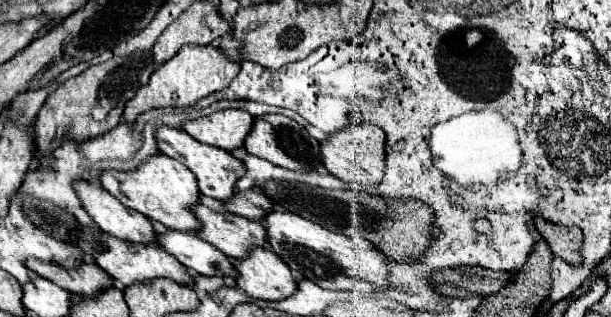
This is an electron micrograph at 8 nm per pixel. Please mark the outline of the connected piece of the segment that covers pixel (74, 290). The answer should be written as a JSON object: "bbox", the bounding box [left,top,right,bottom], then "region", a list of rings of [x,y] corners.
{"bbox":[24,258,112,296],"region":[[[28,258],[24,264],[38,276],[52,280],[54,284],[68,290],[70,294],[96,296],[100,288],[112,286],[112,278],[94,262],[84,262],[72,270],[62,268],[60,264],[38,260],[38,258]]]}

